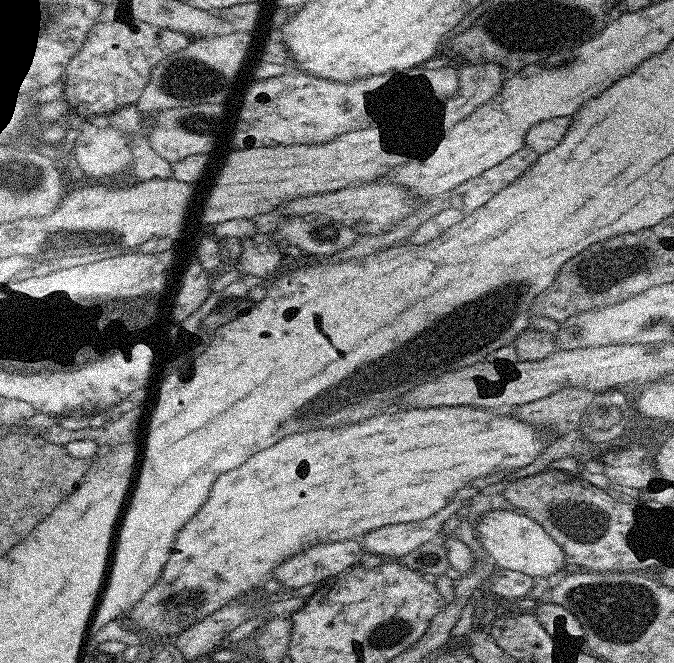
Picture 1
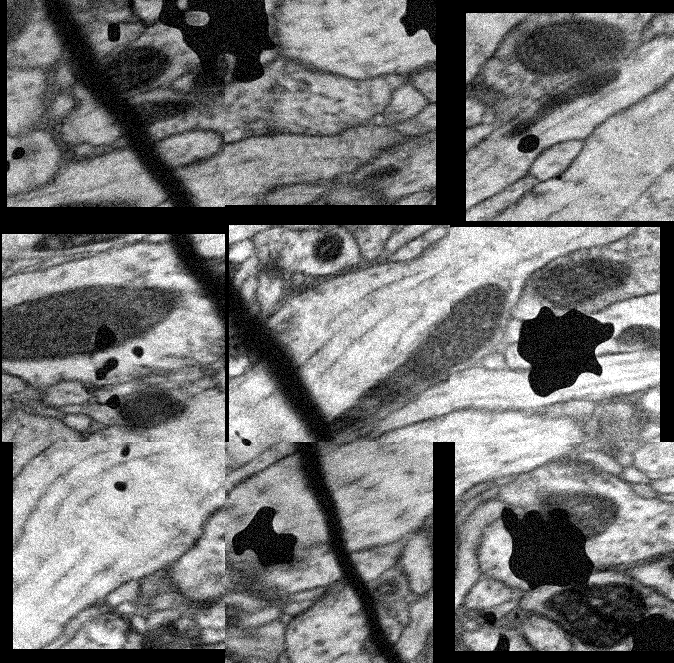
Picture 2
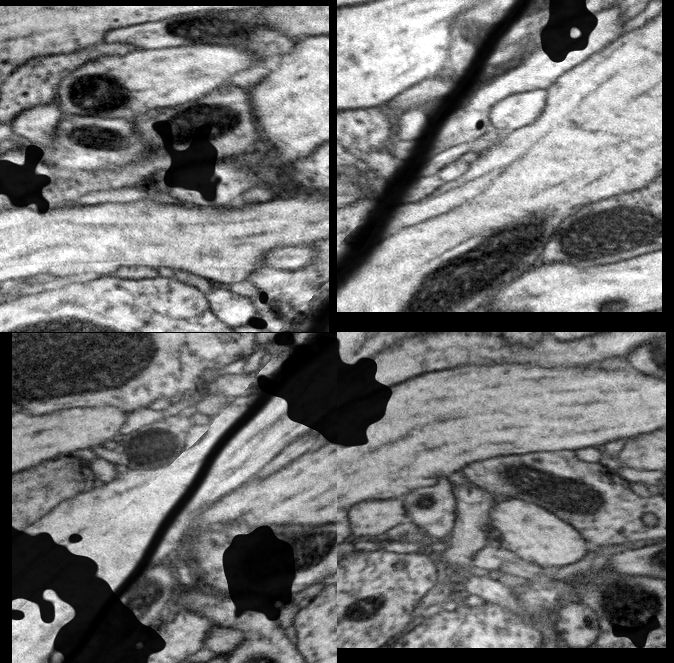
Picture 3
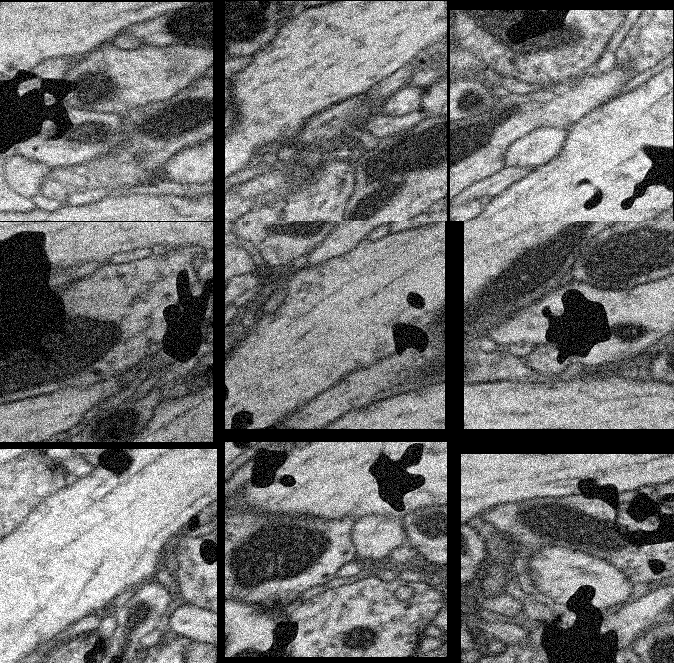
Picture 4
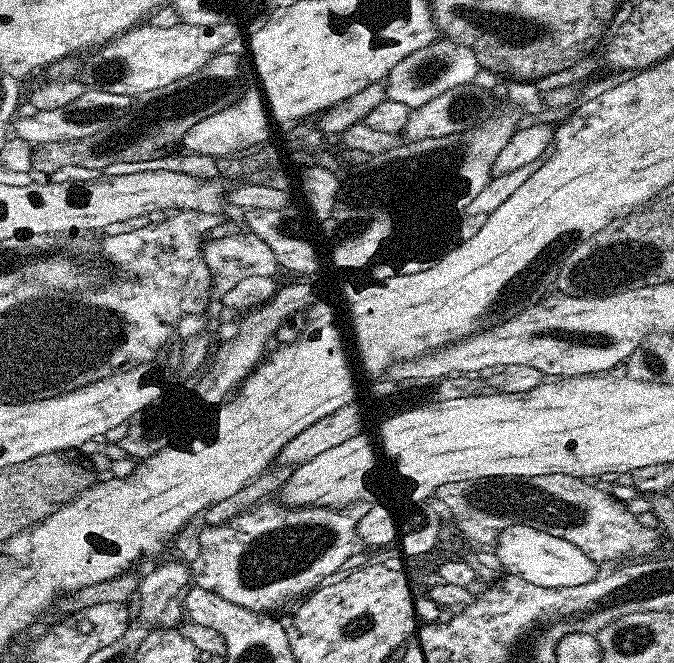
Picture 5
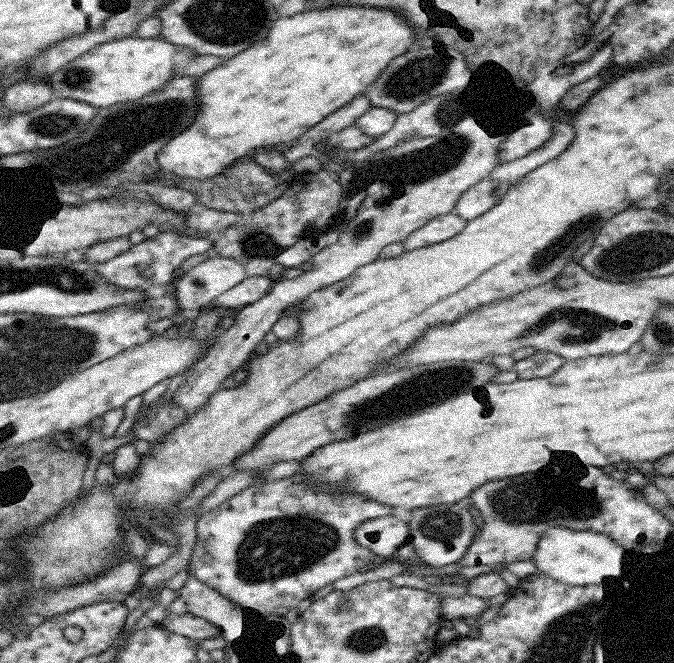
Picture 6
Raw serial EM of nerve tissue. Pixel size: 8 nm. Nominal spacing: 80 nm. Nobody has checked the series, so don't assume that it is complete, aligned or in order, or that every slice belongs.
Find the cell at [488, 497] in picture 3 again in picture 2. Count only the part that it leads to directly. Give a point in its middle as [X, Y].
[422, 615]

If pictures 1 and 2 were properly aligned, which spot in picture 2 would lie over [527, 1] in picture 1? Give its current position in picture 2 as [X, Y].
[568, 21]

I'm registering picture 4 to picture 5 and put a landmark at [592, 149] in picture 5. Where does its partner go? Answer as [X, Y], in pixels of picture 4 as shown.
[596, 156]

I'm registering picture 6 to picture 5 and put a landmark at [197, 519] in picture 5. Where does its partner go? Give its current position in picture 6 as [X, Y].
[194, 504]

